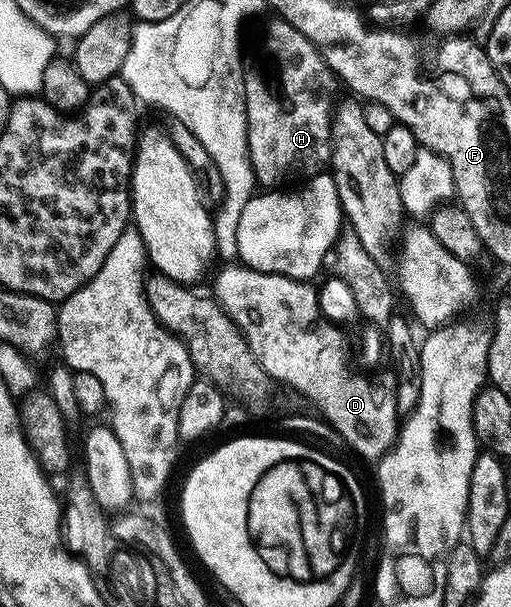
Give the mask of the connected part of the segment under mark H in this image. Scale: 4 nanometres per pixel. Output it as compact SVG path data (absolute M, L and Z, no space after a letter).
M272 17L264 31L260 52L244 73L244 100L248 122L248 156L257 184L264 189L280 189L297 181L307 181L321 174L332 162L332 118L337 106L336 90L342 84L315 47L294 25Z

